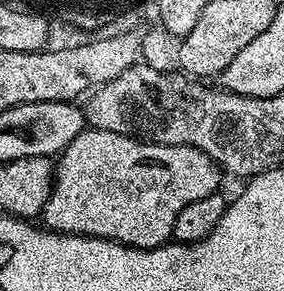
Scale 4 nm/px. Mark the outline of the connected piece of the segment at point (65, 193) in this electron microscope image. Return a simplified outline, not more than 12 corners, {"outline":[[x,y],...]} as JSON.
{"outline":[[84,128],[41,221],[155,249],[220,192],[188,145]]}

